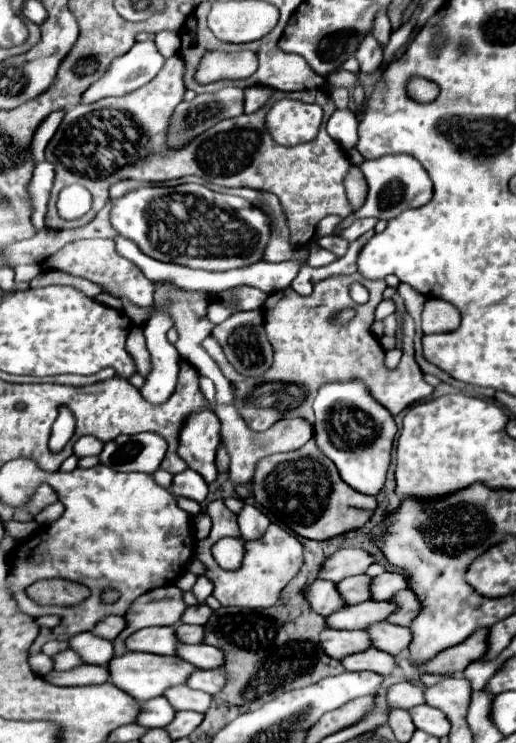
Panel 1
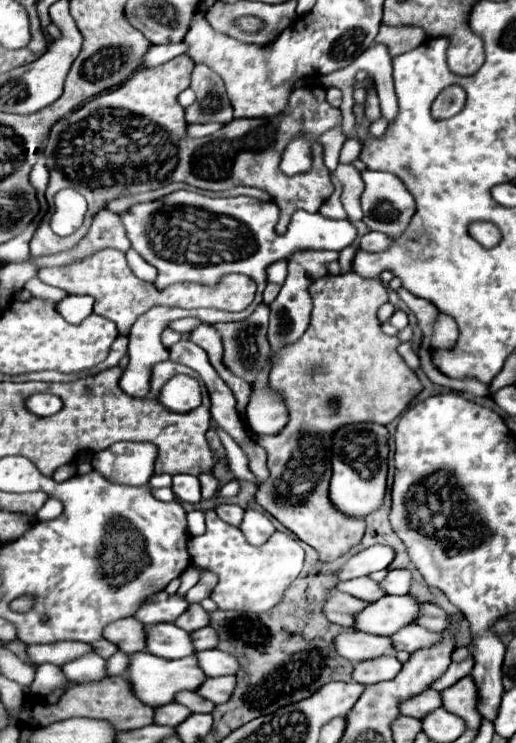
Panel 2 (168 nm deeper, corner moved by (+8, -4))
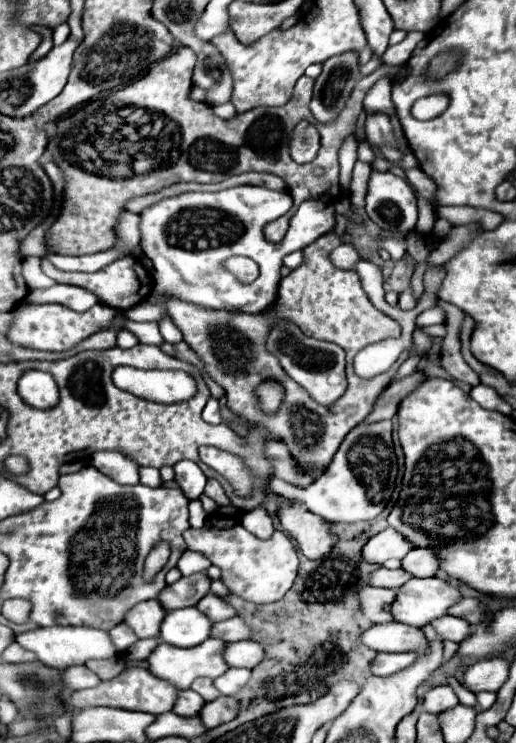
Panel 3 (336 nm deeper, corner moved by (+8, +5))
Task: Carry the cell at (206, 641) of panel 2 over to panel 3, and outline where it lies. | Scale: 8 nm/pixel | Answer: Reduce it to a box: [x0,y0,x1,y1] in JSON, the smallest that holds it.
[211,616,249,642]

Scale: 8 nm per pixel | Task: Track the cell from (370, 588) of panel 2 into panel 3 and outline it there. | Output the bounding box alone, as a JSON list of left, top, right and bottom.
[369,568,411,588]

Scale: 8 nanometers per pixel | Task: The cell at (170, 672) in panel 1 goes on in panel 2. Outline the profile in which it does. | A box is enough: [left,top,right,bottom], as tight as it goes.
[125,651,207,707]

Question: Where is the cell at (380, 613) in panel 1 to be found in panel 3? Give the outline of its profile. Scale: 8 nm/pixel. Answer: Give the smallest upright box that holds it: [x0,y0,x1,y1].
[389,578,461,626]

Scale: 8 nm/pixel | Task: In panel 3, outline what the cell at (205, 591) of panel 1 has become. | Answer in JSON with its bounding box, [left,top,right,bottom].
[177,550,211,576]

